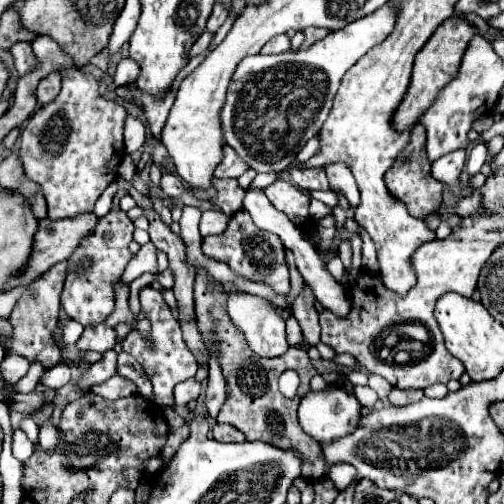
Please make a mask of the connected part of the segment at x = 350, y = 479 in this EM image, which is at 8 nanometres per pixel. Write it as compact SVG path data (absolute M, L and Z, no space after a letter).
M340 463L330 469L330 479L338 491L346 491L352 483L358 481L358 471L352 465Z

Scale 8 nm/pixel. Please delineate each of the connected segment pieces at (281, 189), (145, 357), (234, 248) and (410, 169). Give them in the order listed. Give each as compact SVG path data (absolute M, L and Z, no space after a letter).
M276 179L264 191L266 191L266 197L270 199L270 203L276 209L280 209L282 213L286 213L294 225L304 227L310 221L310 213L308 213L310 195L304 193L302 189L294 187L290 181Z
M142 289L140 291L140 303L142 303L142 311L148 313L150 317L150 323L152 323L152 329L150 329L150 339L154 343L154 349L148 351L146 347L146 341L144 337L138 333L138 331L132 331L122 349L126 353L130 353L132 357L136 357L136 361L144 367L146 371L146 377L150 379L152 387L154 387L154 401L160 405L160 407L174 407L174 387L184 381L184 379L190 379L196 375L196 369L198 369L198 363L196 363L196 357L186 349L186 343L182 339L182 331L180 331L180 325L174 321L166 301L162 299L162 293L156 291L156 289Z
M240 209L236 215L230 217L228 229L222 235L206 237L202 241L202 251L208 257L226 263L232 271L236 271L242 277L248 277L250 281L270 285L276 293L288 295L288 291L290 291L288 265L286 265L286 259L284 259L284 245L280 243L278 235L272 235L268 231L258 229L252 223L252 217L248 215L248 211L244 211L244 209Z
M416 123L414 129L410 131L410 141L408 141L406 149L398 155L396 163L388 169L388 173L384 177L390 195L400 199L406 205L408 213L416 219L424 219L426 215L430 215L442 201L442 189L440 189L440 185L436 185L438 181L432 179L432 175L430 175L430 163L428 163L424 145L426 145L426 129L424 129L424 125Z

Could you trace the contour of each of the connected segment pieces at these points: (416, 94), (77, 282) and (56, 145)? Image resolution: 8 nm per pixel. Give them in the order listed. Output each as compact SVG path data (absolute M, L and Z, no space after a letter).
M452 17L452 19L446 19L438 29L436 33L432 35L432 39L420 49L420 53L416 55L416 61L414 61L414 71L412 71L412 79L410 79L410 85L408 85L408 91L402 99L402 103L396 107L394 115L392 115L392 127L396 131L406 131L410 129L418 119L420 115L432 105L432 101L436 99L438 91L456 77L458 69L460 69L460 61L462 61L462 55L468 47L468 41L476 35L476 29L474 25L470 25L466 19L462 17Z
M110 211L100 217L96 227L80 241L76 251L68 257L66 279L60 303L66 315L84 327L104 323L114 311L114 283L122 277L128 261L134 257L128 249L134 233L134 223L124 211Z
M82 69L62 71L62 79L64 83L60 95L52 103L38 107L36 113L28 119L20 135L20 151L18 151L26 177L34 181L44 193L48 205L48 219L70 219L84 213L92 213L98 197L118 177L116 167L124 157L122 129L124 129L126 109L114 101L100 97L98 81Z

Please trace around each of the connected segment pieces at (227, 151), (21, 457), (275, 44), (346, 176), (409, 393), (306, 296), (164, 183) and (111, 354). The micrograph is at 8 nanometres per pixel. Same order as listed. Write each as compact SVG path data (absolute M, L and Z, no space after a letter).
M224 145L224 159L222 159L220 167L216 169L216 177L218 179L224 179L224 177L238 179L246 169L248 169L248 165L236 155L236 151L230 145Z
M14 429L14 433L12 433L12 455L18 461L28 461L32 453L34 453L34 443L26 437L26 433L22 429Z
M278 35L278 37L272 37L264 47L262 47L262 51L260 53L284 53L284 51L288 51L290 49L290 39L288 39L288 35Z
M328 163L324 167L324 171L330 181L330 189L334 193L344 195L346 201L350 203L350 207L358 207L360 205L360 191L354 181L354 175L350 173L350 167L346 167L346 163Z
M392 389L392 393L388 395L388 401L394 405L394 407L404 407L404 405L410 405L414 401L420 401L424 397L424 391L416 391L416 389Z
M304 285L302 293L292 303L292 313L298 319L304 333L304 341L308 345L316 345L320 341L320 323L318 323L318 311L314 303L316 297L308 285Z
M162 173L162 179L160 179L160 189L168 195L168 197L178 197L184 193L184 183L180 177L172 175L172 173Z
M106 351L104 359L100 363L94 363L94 365L82 369L80 387L90 389L92 385L110 379L114 373L116 373L116 351Z

